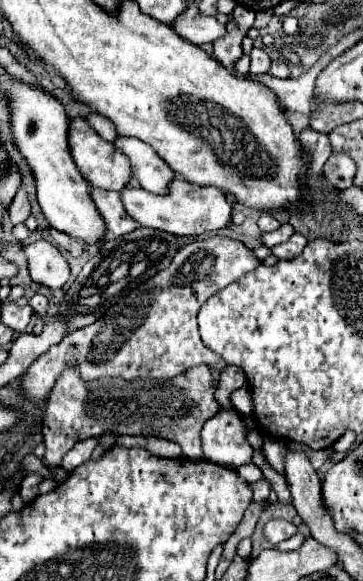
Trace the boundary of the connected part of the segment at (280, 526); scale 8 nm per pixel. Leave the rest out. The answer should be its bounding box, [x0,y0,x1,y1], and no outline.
[264,519,296,545]

